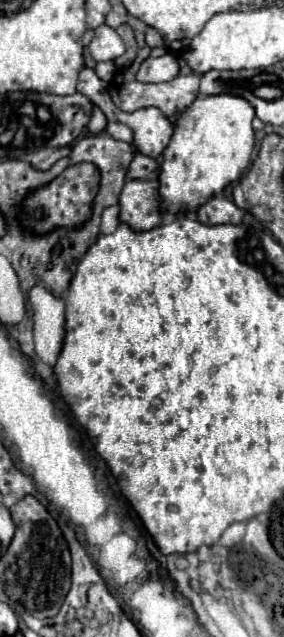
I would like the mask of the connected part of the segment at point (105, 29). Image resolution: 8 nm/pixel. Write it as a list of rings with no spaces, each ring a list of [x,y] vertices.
[[[100,25],[94,31],[94,37],[92,37],[88,51],[96,63],[98,61],[114,61],[116,57],[120,57],[124,53],[124,43],[112,27]]]

